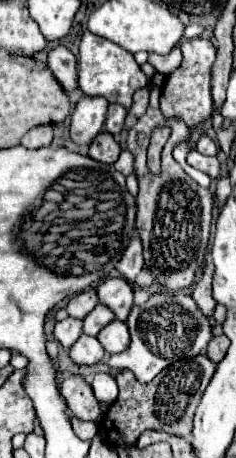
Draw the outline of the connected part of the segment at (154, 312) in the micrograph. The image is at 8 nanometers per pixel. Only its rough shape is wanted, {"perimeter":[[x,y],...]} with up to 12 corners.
{"perimeter":[[154,293],[134,305],[130,345],[112,369],[152,381],[196,357],[212,325],[192,295]]}

